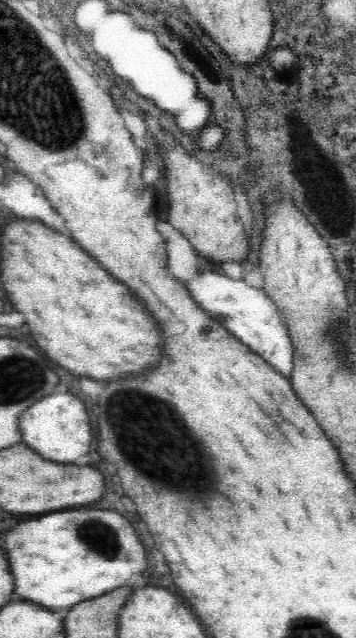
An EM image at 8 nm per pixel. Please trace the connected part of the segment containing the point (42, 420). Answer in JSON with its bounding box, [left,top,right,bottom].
[20,393,96,463]

